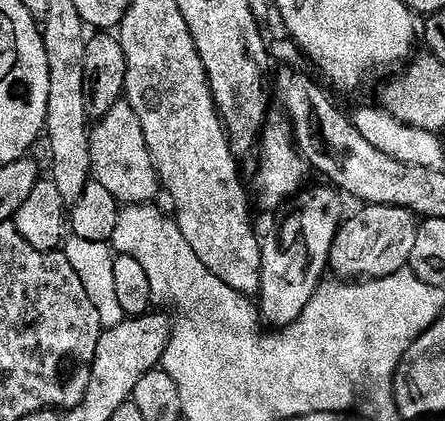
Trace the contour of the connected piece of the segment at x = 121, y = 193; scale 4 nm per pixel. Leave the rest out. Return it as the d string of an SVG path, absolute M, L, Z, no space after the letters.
M121 99L104 117L94 122L89 155L93 180L116 197L120 206L145 205L154 202L155 196L161 193L159 173L145 143L145 131L141 131L141 123L126 99Z

